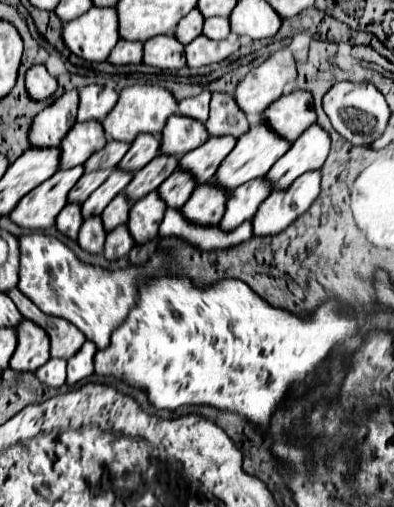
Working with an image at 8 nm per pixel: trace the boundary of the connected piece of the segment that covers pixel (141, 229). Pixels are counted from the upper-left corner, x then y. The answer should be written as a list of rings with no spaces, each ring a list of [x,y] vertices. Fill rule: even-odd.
[[[157,191],[145,195],[131,207],[127,227],[129,227],[135,243],[147,243],[159,233],[159,225],[163,221],[165,209],[167,209],[167,205],[165,205],[165,201],[161,201]]]

